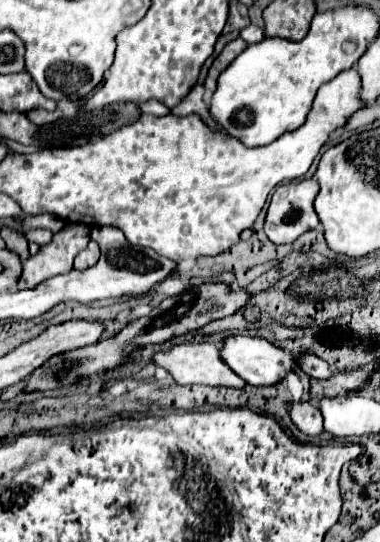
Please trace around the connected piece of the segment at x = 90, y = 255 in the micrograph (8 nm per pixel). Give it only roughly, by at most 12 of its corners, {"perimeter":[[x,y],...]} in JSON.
{"perimeter":[[90,241],[74,259],[74,269],[88,269],[100,257],[100,247]]}

